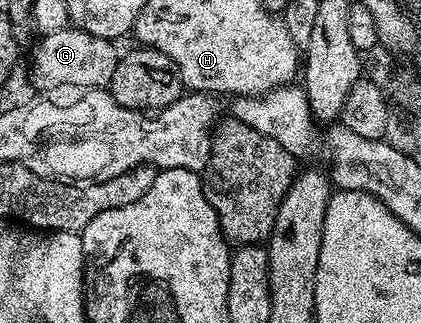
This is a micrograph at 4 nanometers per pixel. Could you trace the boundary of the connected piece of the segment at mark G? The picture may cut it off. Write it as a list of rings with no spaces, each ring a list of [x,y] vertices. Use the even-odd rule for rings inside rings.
[[[70,28],[51,32],[40,39],[33,54],[33,82],[38,91],[53,92],[60,86],[81,86],[80,88],[108,87],[111,76],[115,76],[119,50],[107,38],[91,36],[87,32]]]

